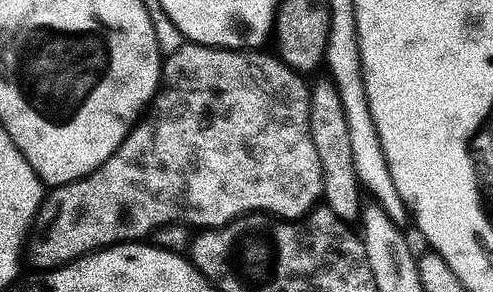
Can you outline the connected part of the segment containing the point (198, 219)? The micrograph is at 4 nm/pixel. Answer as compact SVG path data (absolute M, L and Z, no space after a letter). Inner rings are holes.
M184 44L177 52L166 55L161 89L155 95L149 113L123 141L119 151L100 170L93 172L90 178L82 178L79 182L52 189L46 195L44 208L37 219L38 229L34 231L29 242L30 265L32 262L39 272L58 270L68 262L76 262L78 258L86 258L89 254L109 250L112 246L142 243L150 239L147 238L150 234L155 234L166 226L175 226L178 222L184 222L187 226L203 226L199 228L222 228L248 216L274 216L287 224L298 223L298 218L306 219L324 201L322 164L310 126L312 87L304 75L297 73L296 70L290 70L274 53L263 53L267 52L218 50L216 46Z

